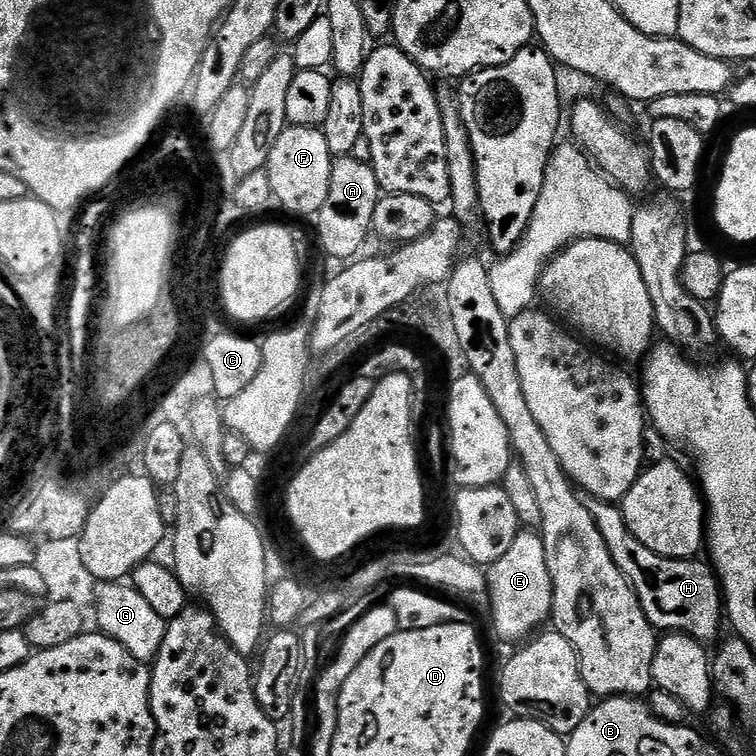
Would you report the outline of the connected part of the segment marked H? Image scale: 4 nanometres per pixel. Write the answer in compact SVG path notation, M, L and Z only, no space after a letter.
M592 498L587 501L587 506L590 518L594 518L594 526L598 526L598 534L602 534L602 542L606 542L606 550L610 550L610 558L614 558L614 566L618 566L636 591L638 602L653 628L664 634L682 632L702 645L715 645L721 639L722 589L711 563L704 561L703 564L700 558L666 558L654 554L654 550L646 550L646 546L630 534L624 509L619 503Z

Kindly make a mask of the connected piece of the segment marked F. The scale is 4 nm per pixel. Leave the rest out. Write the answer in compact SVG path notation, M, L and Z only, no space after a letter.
M286 127L274 143L266 167L275 203L281 204L288 212L315 217L326 202L326 194L330 194L333 159L321 129Z

